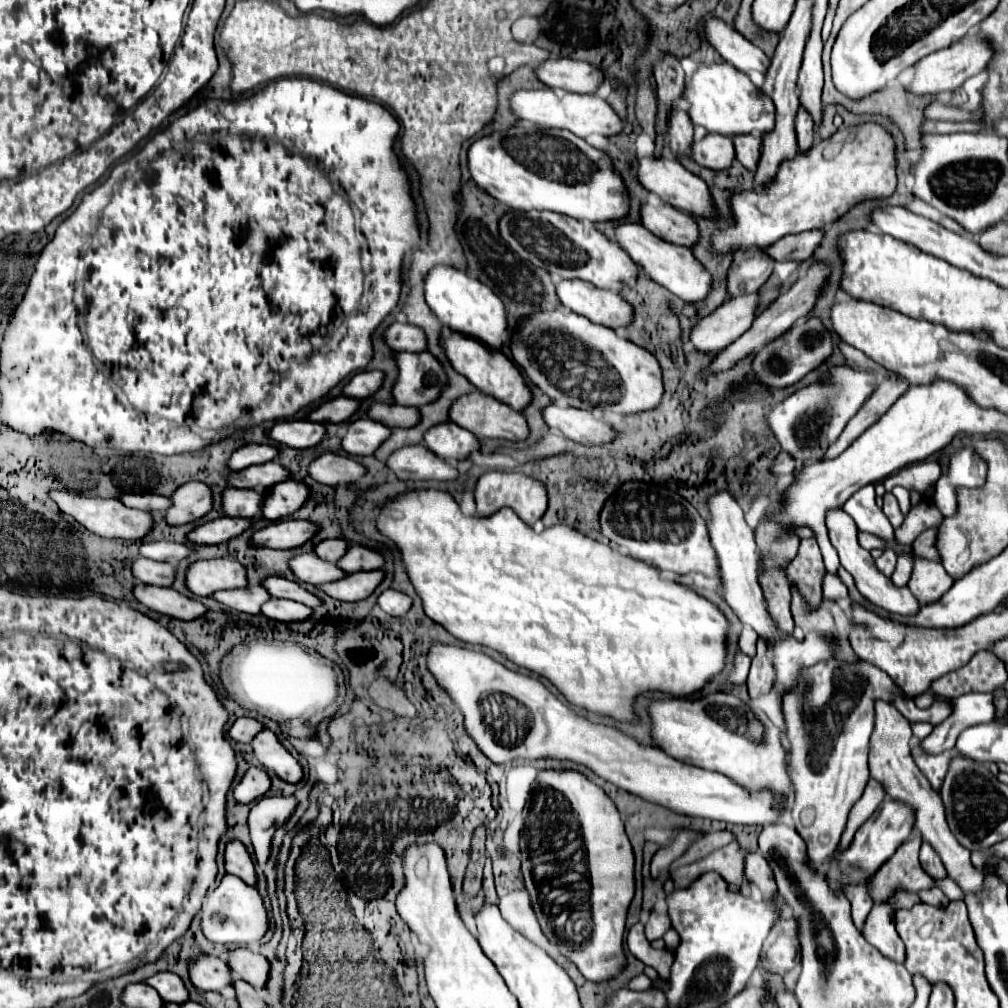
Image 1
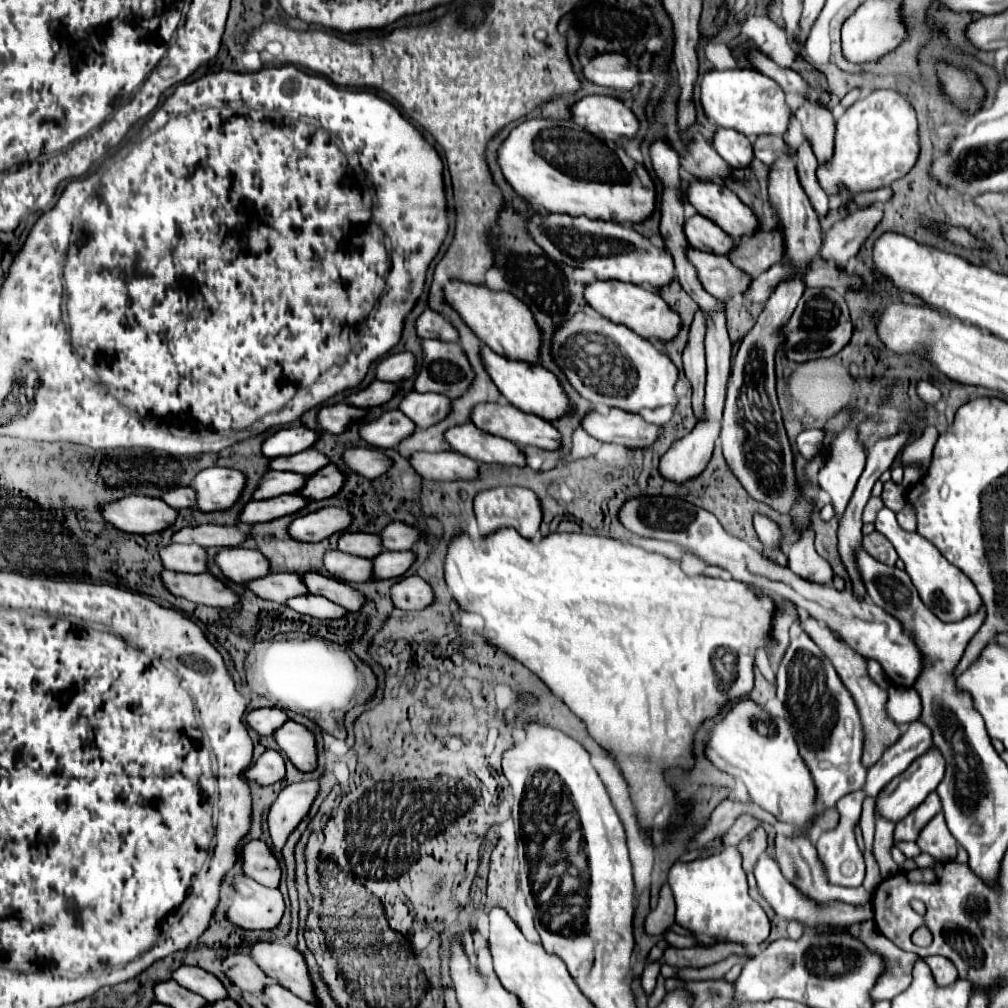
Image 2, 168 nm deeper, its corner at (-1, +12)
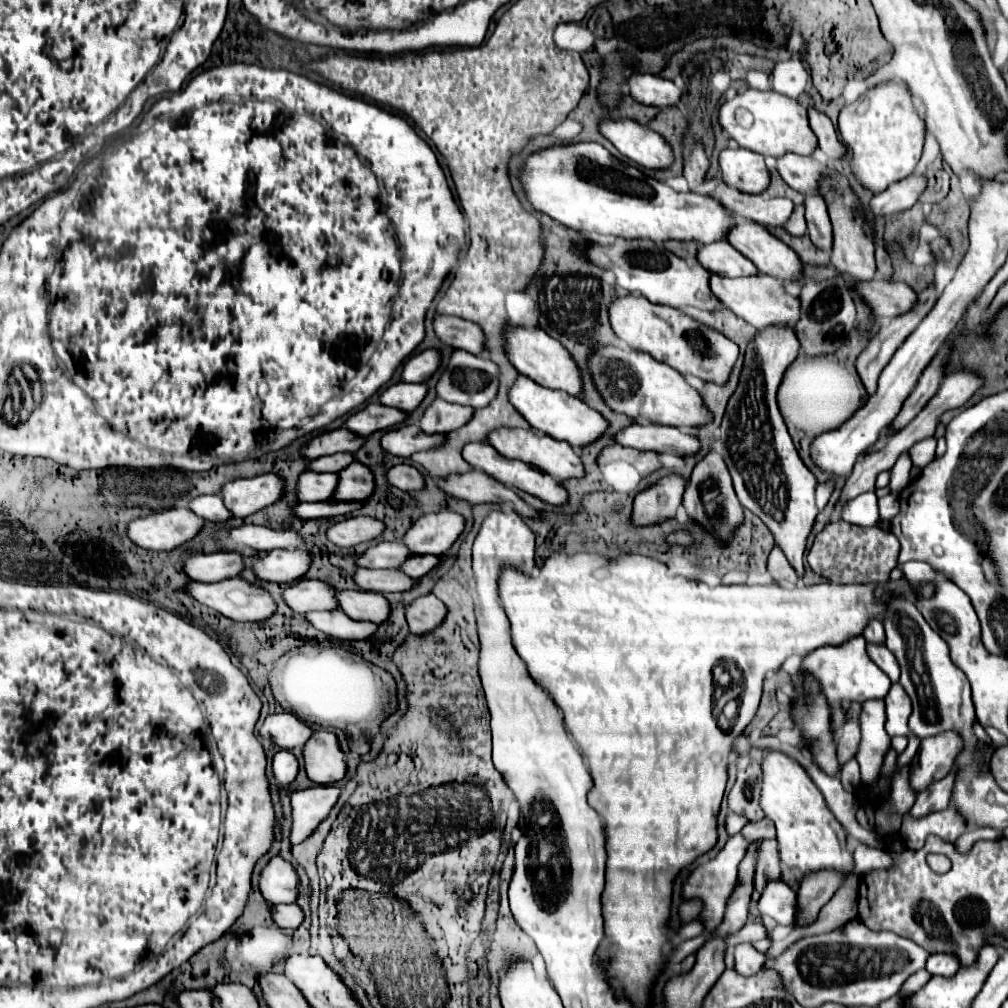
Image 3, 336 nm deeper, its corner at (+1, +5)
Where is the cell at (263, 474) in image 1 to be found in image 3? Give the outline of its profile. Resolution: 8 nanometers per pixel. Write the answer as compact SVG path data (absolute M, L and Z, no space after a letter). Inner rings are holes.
M333 454L333 456L323 456L317 460L309 462L309 468L315 472L341 472L347 468L351 462L355 462L353 454Z

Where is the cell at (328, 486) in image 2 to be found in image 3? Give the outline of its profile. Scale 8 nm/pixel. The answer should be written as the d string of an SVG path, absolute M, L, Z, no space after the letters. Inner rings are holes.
M353 462L349 468L339 472L339 486L335 492L337 500L345 502L367 500L373 492L375 492L375 478L365 464Z

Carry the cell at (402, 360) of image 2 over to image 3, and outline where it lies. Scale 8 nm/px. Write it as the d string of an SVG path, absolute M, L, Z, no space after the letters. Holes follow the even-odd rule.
M423 350L405 362L401 378L403 382L425 382L437 372L439 364L441 364L439 350Z

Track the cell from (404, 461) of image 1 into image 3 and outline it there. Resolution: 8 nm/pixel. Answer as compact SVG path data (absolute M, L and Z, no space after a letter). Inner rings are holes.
M471 470L461 476L449 476L447 480L439 480L439 486L447 494L463 498L471 504L511 504L513 510L523 518L539 516L539 512L533 510L527 502L523 502L511 488L479 470Z

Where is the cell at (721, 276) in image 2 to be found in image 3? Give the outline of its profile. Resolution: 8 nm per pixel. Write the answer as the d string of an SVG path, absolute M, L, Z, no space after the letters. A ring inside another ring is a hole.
M765 274L753 276L753 278L723 278L723 276L711 276L711 290L721 300L725 308L735 312L739 318L749 322L757 330L765 330L771 326L789 326L795 328L799 322L799 310L801 300L797 296L791 296L785 292L781 280L769 278Z

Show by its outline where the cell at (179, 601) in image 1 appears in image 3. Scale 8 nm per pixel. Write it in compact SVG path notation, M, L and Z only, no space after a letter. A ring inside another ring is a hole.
M227 578L227 580L215 582L215 584L189 582L187 592L197 602L201 602L203 606L209 606L209 608L217 610L219 614L223 614L223 616L227 616L227 618L231 618L235 622L261 622L261 620L271 618L275 614L275 610L277 610L277 604L275 604L273 596L263 586L251 584L251 582L243 580L243 578Z

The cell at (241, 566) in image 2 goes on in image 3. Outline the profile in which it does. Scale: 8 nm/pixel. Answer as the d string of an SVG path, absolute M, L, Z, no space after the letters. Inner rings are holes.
M305 548L297 550L271 550L265 560L255 562L255 574L269 582L295 582L301 580L311 568L311 552Z

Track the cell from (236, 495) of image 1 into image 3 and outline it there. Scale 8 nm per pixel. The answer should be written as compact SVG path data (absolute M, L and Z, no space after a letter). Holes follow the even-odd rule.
M305 472L305 476L299 478L297 496L301 502L323 502L329 500L337 488L337 474L327 472Z

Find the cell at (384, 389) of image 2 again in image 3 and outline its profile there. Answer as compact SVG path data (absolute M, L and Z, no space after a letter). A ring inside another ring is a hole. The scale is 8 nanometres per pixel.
M395 384L381 394L381 404L393 406L405 412L415 410L427 396L427 384Z

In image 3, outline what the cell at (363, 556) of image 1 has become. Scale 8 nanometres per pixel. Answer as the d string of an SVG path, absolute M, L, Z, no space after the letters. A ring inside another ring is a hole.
M437 512L425 514L419 518L409 532L405 534L403 542L415 554L445 554L451 544L459 538L465 530L465 518L457 512Z

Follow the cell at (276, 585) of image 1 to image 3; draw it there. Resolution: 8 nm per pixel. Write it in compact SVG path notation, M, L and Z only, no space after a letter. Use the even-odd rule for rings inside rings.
M337 592L339 608L353 620L383 624L389 618L389 602L377 592Z

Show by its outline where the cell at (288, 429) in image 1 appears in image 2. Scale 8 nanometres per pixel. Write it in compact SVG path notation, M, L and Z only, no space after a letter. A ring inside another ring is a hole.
M347 403L321 407L317 411L317 427L327 433L343 433L353 421L357 421L363 415L365 415L365 411L355 409Z

